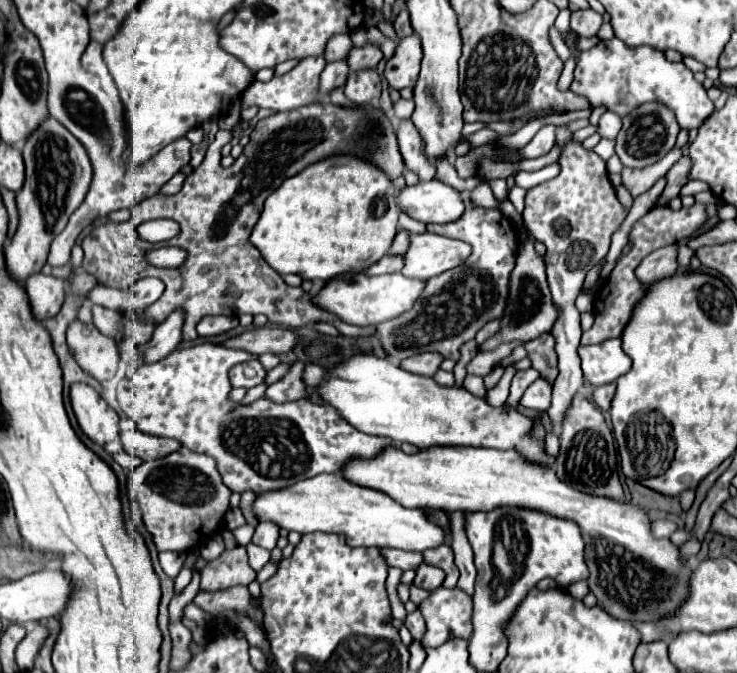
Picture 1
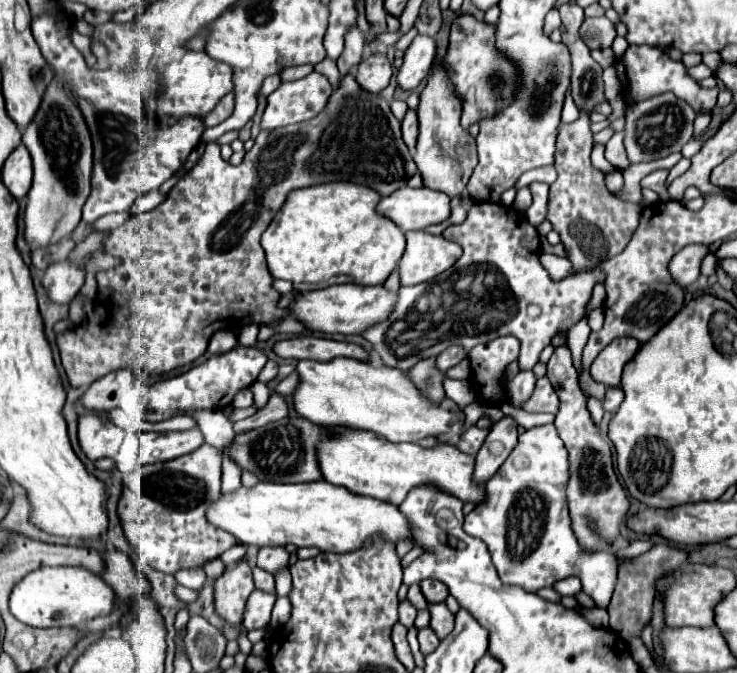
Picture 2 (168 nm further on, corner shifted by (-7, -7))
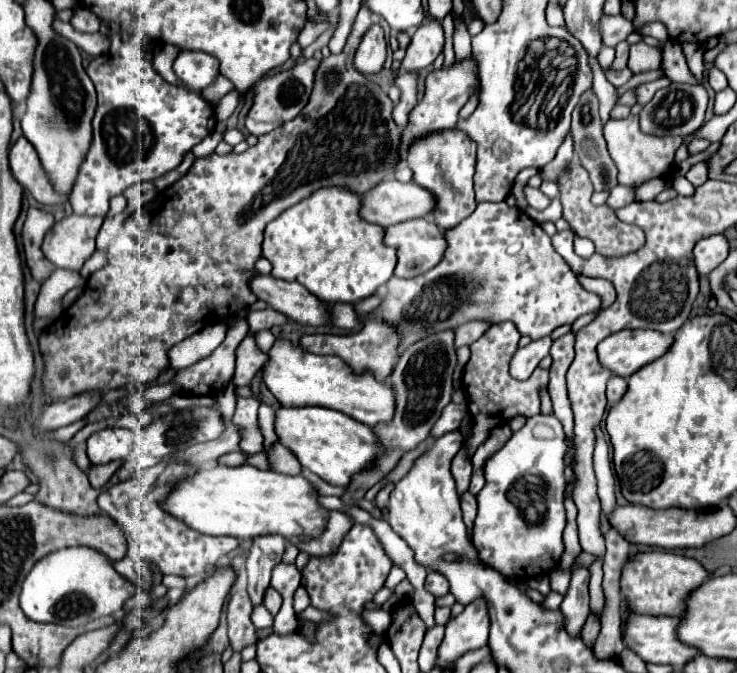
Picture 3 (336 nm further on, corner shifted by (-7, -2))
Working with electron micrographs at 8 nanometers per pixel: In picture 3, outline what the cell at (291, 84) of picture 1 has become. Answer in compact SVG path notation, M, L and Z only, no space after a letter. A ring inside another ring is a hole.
M316 58L302 60L284 72L278 72L270 78L260 80L256 86L256 94L254 94L254 106L246 116L248 132L254 136L262 136L262 134L268 134L274 128L278 128L282 122L294 120L310 100L318 64L320 64L320 60L316 60Z

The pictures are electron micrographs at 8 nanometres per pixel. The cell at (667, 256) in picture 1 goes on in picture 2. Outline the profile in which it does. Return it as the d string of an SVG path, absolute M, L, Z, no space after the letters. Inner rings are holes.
M688 245L670 261L670 273L682 287L692 285L700 277L702 259L708 255L706 245Z

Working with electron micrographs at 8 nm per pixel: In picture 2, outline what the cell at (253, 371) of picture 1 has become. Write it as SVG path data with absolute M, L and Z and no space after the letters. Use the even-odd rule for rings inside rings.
M246 387L246 389L242 389L236 397L234 397L234 401L232 401L232 405L234 407L238 407L238 409L246 409L246 407L252 407L252 391Z

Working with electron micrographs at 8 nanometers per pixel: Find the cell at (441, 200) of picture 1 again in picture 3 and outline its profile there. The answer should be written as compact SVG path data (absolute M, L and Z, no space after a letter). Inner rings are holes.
M384 180L364 194L362 200L362 218L374 224L392 226L412 218L422 218L432 214L436 208L436 196L426 188L420 188L416 182L402 184L398 180Z

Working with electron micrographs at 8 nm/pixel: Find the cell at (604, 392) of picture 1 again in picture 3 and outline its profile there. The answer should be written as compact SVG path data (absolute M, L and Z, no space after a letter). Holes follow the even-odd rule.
M612 376L608 380L608 388L606 388L606 396L608 396L608 404L614 406L626 392L626 380L620 376Z

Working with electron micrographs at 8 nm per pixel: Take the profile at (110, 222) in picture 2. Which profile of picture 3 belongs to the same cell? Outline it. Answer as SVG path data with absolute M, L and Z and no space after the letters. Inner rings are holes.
M66 216L64 220L56 222L52 232L48 232L48 236L44 238L42 252L58 268L78 272L94 254L100 226L100 216Z

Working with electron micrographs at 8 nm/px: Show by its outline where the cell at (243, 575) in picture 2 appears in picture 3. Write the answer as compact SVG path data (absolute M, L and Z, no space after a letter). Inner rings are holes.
M240 590L228 602L228 638L234 652L240 652L248 644L256 644L256 628L250 622L252 602L246 590Z

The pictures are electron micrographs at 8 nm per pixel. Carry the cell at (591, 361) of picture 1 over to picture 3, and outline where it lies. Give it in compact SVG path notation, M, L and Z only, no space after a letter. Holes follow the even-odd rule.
M620 330L598 344L598 360L612 374L628 378L638 368L660 358L662 352L668 352L672 340L672 334L660 334L650 330Z

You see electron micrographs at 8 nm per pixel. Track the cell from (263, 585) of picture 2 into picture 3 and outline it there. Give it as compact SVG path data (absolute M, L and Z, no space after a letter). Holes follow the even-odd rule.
M268 586L266 592L264 592L264 606L268 608L268 612L270 612L272 616L276 616L276 612L278 612L280 606L282 606L282 596L280 596L272 586Z

